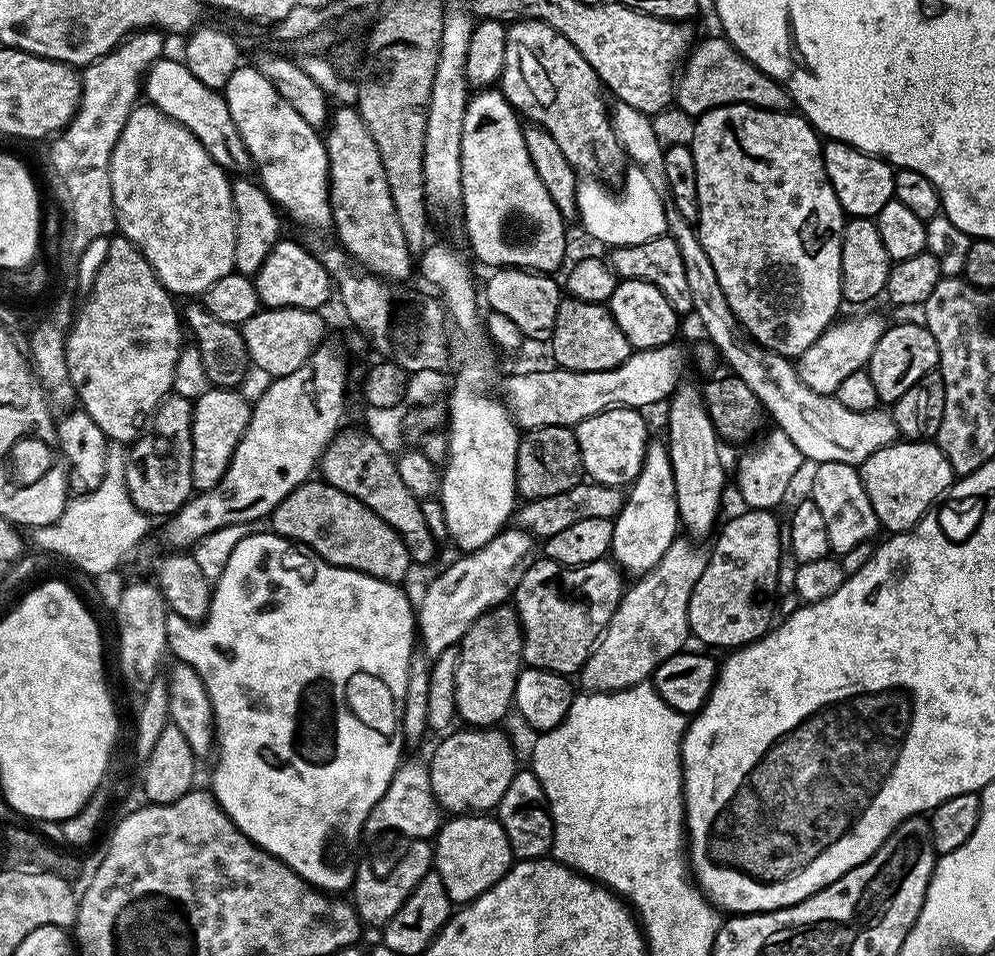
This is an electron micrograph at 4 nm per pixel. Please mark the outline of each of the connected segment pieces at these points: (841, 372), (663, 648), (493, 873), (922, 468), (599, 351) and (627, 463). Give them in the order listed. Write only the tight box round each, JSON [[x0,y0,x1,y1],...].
[[795,316,886,396],[578,538,708,692],[434,814,514,905],[859,442,954,534],[550,299,633,372],[574,406,650,488]]

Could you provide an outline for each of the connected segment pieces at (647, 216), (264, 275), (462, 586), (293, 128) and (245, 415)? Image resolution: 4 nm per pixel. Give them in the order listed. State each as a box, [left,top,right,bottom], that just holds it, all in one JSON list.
[[576,166,668,246],[255,238,334,309],[416,526,538,658],[222,66,332,228],[192,386,252,490]]

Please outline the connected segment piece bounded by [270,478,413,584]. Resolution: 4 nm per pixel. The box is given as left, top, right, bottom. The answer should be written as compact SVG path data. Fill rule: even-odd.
M309 478L289 496L282 498L270 517L271 531L311 550L327 564L349 568L391 584L400 584L413 567L406 542L370 506L350 494L325 484L323 479Z

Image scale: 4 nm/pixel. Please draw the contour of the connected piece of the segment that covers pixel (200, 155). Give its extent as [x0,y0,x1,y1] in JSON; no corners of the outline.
[109,106,236,298]

